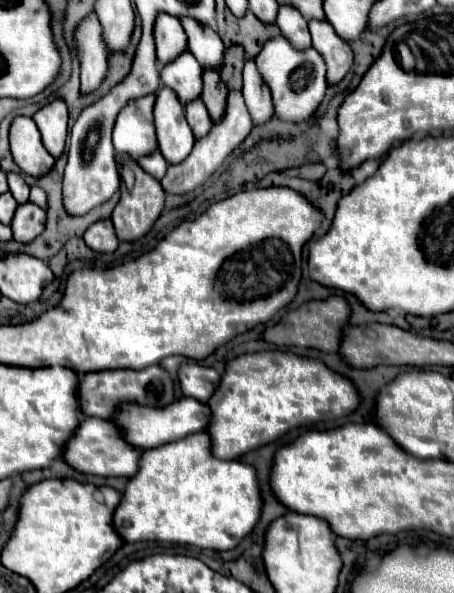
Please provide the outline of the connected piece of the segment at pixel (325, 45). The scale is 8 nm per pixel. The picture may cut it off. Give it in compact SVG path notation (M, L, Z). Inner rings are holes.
M308 21L310 33L312 33L312 45L322 53L328 65L328 83L340 81L352 67L352 49L338 33L334 33L334 27L328 21Z

